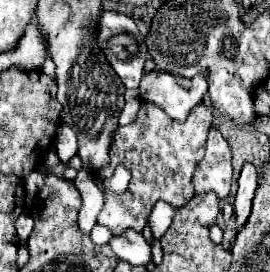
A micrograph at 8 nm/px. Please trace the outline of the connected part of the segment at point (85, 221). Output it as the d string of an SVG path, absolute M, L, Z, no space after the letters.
M79 170L75 178L75 186L79 188L83 196L83 214L79 214L79 230L83 234L89 234L91 228L97 224L97 216L104 205L104 196L101 188L95 184L93 176L85 170Z

